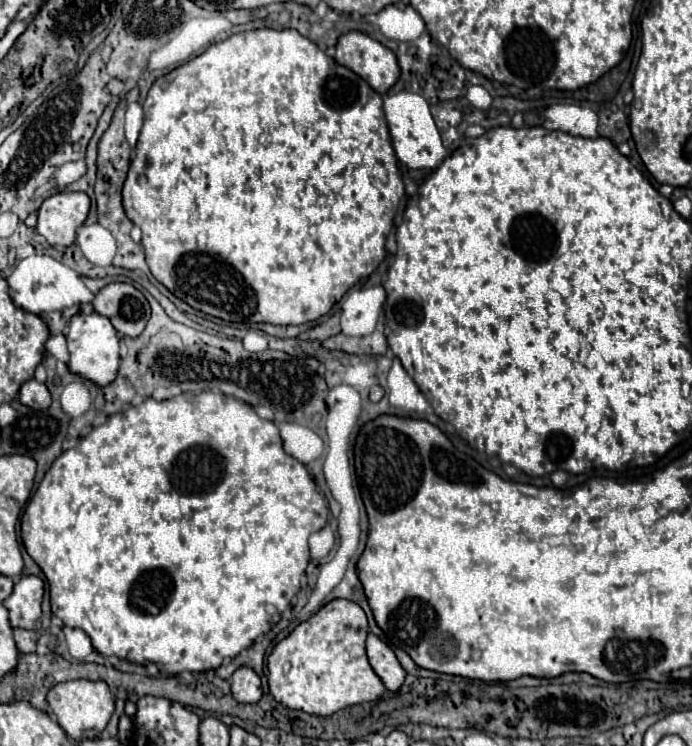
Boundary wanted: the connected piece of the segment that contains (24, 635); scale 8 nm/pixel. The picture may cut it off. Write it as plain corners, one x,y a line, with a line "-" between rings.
14,630
14,638
18,644
18,650
22,654
34,654
38,644
38,632
36,630

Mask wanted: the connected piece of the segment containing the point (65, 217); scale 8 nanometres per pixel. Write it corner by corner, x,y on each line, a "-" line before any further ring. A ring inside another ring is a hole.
58,192
44,200
38,210
36,230
48,246
66,248
76,240
76,230
90,212
90,198
84,192

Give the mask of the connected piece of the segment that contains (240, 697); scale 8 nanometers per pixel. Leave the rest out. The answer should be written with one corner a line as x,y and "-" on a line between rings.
240,666
234,672
230,684
234,698
242,704
256,704
262,698
262,682
258,674
248,666

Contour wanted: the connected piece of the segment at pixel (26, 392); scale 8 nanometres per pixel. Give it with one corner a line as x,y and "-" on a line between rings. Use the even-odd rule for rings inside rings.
32,378
22,384
20,402
28,408
34,408
34,410
46,410
46,406
50,406
50,392
44,384
40,384

